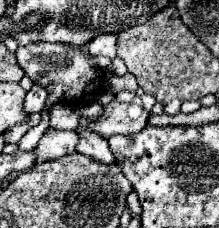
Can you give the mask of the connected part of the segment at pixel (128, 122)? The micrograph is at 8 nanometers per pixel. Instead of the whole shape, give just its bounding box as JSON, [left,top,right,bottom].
[80,96,150,138]

